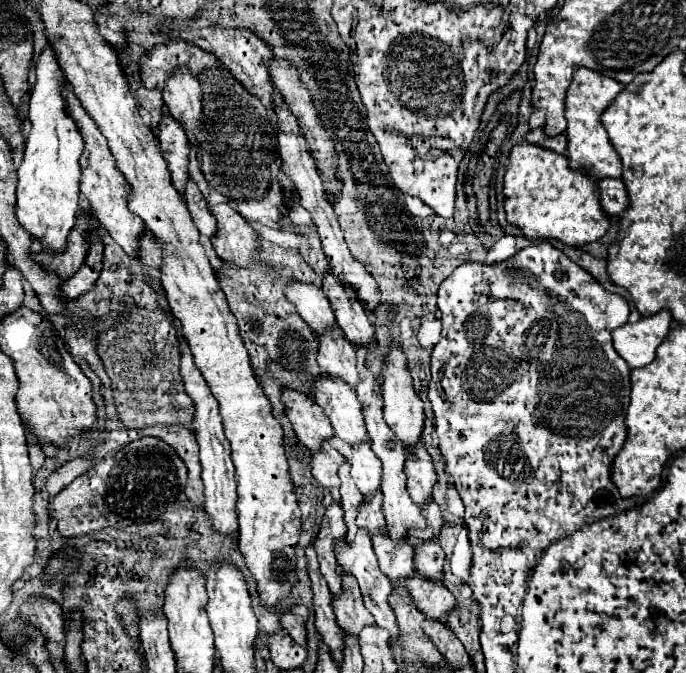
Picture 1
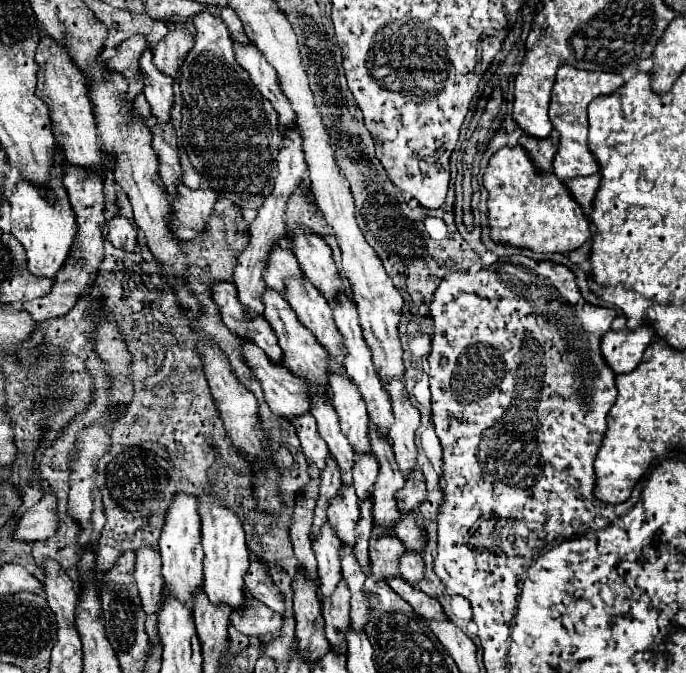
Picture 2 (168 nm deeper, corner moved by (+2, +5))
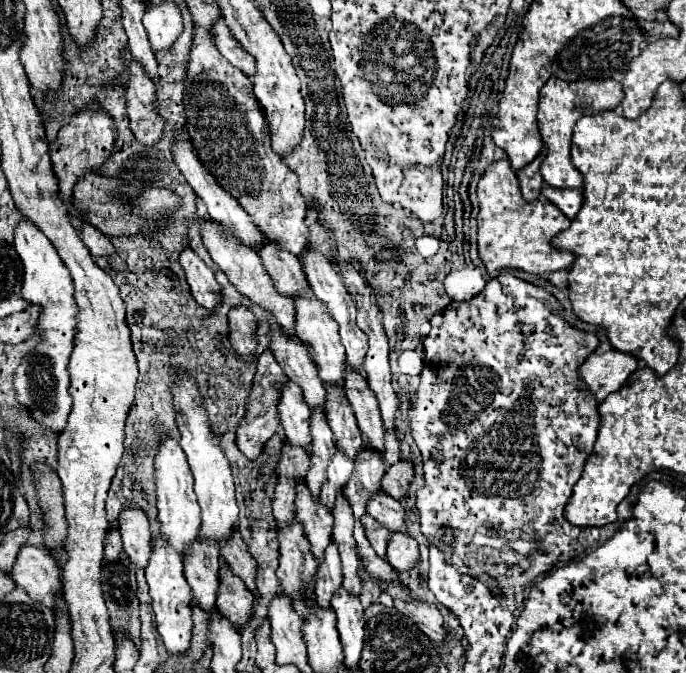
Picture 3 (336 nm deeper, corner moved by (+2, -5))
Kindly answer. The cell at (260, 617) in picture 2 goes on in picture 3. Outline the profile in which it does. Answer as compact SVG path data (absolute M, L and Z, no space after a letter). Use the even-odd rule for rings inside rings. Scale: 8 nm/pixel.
M222 570L216 608L220 610L222 616L226 616L232 622L232 626L238 632L240 632L240 626L244 626L250 618L254 618L252 602L254 602L254 596L246 588L246 584L240 578L236 578L230 570Z

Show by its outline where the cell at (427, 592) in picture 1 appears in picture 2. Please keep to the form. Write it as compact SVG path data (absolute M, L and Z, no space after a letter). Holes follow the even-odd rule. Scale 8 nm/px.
M404 552L400 556L400 576L410 584L416 584L424 576L424 560L418 552Z

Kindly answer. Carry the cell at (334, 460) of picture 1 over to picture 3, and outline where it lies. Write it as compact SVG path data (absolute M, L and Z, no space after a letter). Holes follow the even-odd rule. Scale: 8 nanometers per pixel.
M288 382L280 398L280 424L286 440L294 446L302 446L310 452L310 408L304 404L302 390L294 382Z

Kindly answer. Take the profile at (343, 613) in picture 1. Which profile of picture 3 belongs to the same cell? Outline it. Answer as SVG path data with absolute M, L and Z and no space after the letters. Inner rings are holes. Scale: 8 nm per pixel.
M306 484L298 486L294 504L296 504L296 518L304 526L304 534L312 546L312 554L316 556L318 562L322 562L322 554L326 552L326 546L332 542L334 518L320 502L312 500Z

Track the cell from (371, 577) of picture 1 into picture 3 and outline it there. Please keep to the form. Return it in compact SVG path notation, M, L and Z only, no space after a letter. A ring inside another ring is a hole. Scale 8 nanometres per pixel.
M336 452L336 456L330 460L328 468L326 468L326 474L328 474L328 482L322 486L322 492L320 492L320 502L322 506L326 506L328 510L334 510L334 500L336 496L344 490L350 474L352 474L352 462Z

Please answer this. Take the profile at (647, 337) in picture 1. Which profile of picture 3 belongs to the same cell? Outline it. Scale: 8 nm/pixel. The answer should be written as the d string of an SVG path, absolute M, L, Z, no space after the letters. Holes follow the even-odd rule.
M608 350L604 354L590 354L588 360L582 364L580 374L588 388L596 394L598 402L602 402L608 394L622 388L626 378L636 370L638 360L634 354L626 354L620 350Z

